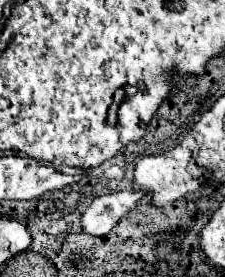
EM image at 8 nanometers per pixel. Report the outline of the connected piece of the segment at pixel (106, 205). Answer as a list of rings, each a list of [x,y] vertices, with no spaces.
[[[119,191],[95,197],[81,217],[83,231],[91,235],[107,235],[125,213],[139,205],[145,195],[145,191]]]

